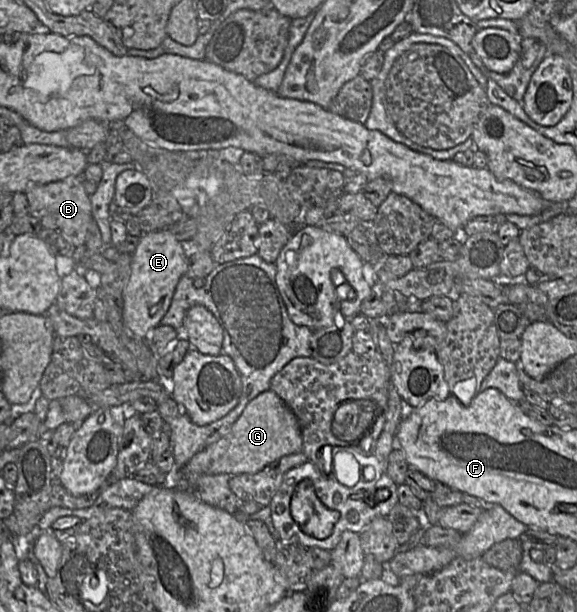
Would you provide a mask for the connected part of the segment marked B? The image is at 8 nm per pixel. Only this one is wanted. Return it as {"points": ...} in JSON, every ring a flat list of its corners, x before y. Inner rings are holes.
{"points":[[83,174,63,180,31,186,25,193,29,202,29,215,36,218,43,228,60,232,73,247,85,245,92,217,90,196,82,181]]}

